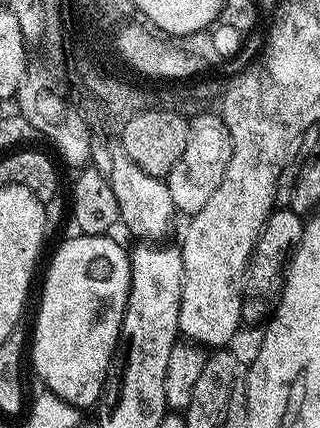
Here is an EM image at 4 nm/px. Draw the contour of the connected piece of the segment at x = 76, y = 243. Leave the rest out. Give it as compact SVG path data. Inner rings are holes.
M73 234L73 239L68 239L52 255L52 264L48 267L48 272L44 275L44 292L40 295L40 312L36 315L36 332L30 335L30 363L36 370L38 378L44 382L43 386L52 394L57 395L62 401L81 409L87 407L95 408L100 402L100 395L104 392L104 383L108 380L108 370L112 364L112 356L116 353L116 343L120 340L120 330L122 329L122 317L126 309L128 300L128 290L130 289L130 255L118 240L112 239L111 234L106 235L81 235Z

